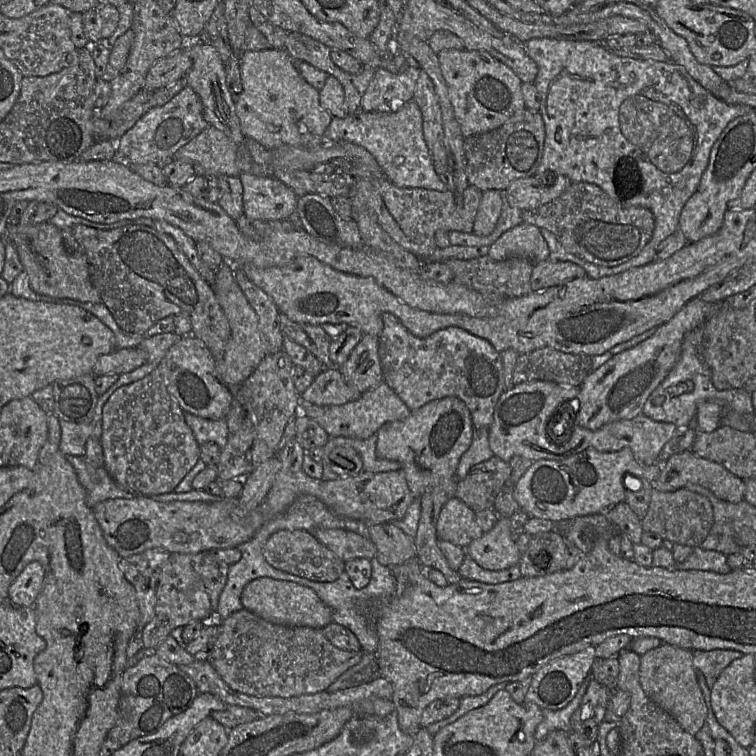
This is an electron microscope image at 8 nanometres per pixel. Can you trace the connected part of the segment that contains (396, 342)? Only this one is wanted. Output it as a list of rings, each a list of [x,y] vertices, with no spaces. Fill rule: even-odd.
[[[384,313],[382,321],[383,329],[378,337],[378,355],[383,382],[399,396],[409,410],[412,412],[430,401],[453,396],[465,403],[475,429],[488,429],[493,422],[495,405],[506,389],[501,354],[488,341],[458,327],[444,328],[426,338],[419,338],[410,333],[391,313]]]

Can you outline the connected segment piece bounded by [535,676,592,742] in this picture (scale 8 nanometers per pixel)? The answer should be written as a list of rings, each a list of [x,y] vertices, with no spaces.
[[[588,676],[585,679],[574,698],[564,708],[560,710],[543,709],[543,719],[537,726],[535,732],[535,739],[537,742],[544,739],[550,732],[554,730],[562,730],[567,733],[571,731],[571,716],[579,707],[591,679],[592,676]]]

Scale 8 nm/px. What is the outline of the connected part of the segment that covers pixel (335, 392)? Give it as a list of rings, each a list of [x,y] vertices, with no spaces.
[[[331,366],[314,377],[311,385],[300,395],[300,400],[318,406],[343,405],[361,395],[362,392],[345,381],[339,367]]]

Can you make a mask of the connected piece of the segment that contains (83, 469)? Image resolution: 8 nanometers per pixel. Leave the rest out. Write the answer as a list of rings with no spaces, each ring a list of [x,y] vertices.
[[[66,455],[66,458],[74,468],[78,481],[85,489],[86,504],[89,508],[92,509],[96,504],[107,499],[134,497],[134,493],[120,488],[104,467],[93,468],[82,456]]]

